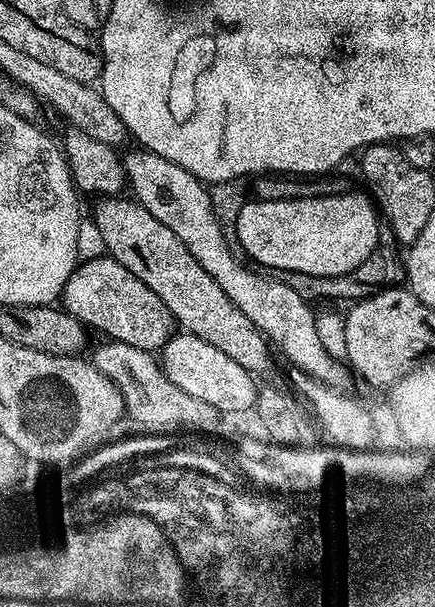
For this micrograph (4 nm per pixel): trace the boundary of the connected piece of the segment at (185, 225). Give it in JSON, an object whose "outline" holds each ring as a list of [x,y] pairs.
{"outline":[[[144,149],[124,152],[125,178],[132,198],[155,217],[155,221],[163,221],[183,245],[187,245],[187,253],[219,281],[219,289],[235,301],[241,312],[260,329],[261,334],[274,348],[277,347],[290,359],[296,370],[310,375],[325,386],[340,388],[345,379],[346,368],[338,360],[330,359],[329,354],[319,345],[317,336],[317,315],[310,304],[291,285],[282,285],[277,279],[266,279],[264,274],[248,271],[239,260],[233,259],[233,251],[225,240],[225,231],[217,224],[217,211],[213,208],[213,199],[209,196],[210,188],[195,178],[183,165],[175,165],[175,161],[167,161],[167,157],[159,157]]]}

